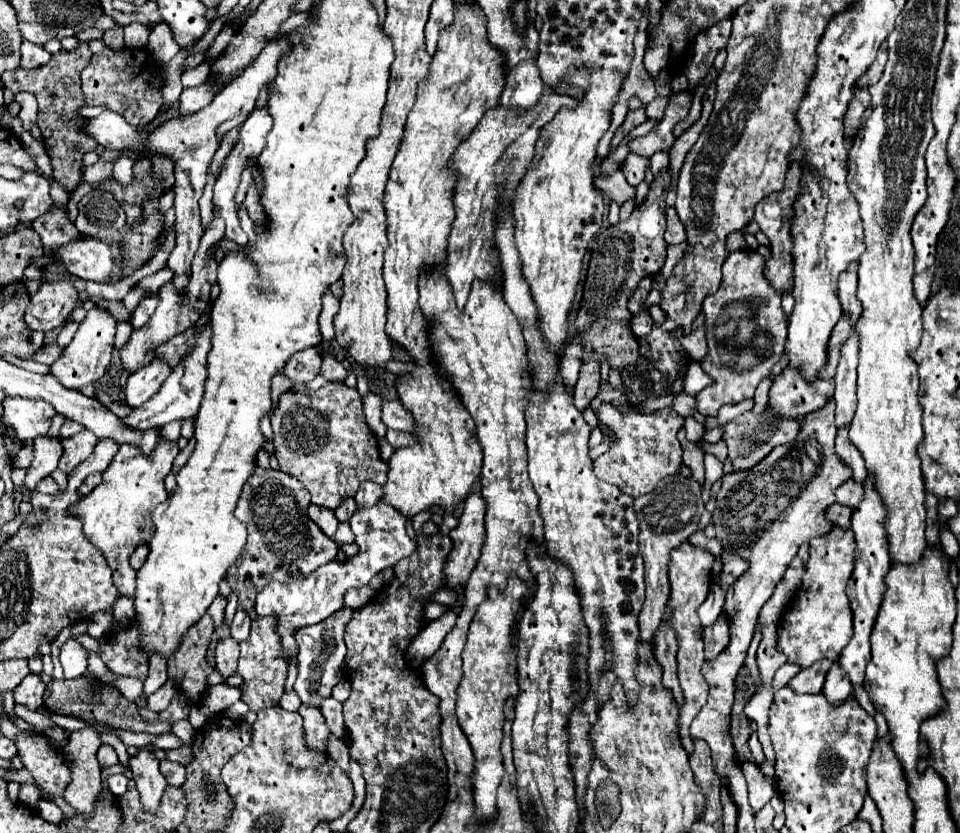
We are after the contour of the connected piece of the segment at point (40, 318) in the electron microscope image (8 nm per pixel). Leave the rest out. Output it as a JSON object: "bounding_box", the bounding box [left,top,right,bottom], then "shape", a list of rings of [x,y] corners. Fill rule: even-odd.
{"bounding_box":[25,279,77,331],"shape":[[[69,279],[45,281],[41,289],[31,295],[25,311],[25,323],[33,331],[51,331],[69,319],[77,305],[77,289]]]}

